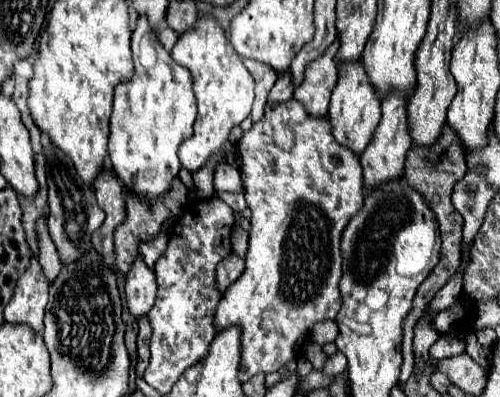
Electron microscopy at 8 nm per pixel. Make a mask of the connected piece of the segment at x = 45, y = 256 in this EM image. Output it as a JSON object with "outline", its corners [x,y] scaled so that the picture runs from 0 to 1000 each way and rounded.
{"outline":[[[86,549],[74,559],[74,584],[78,584],[78,665],[82,665],[94,705],[106,710],[110,695],[118,695],[118,685],[122,685],[122,660],[118,660],[110,615],[98,599],[94,559]]]}

